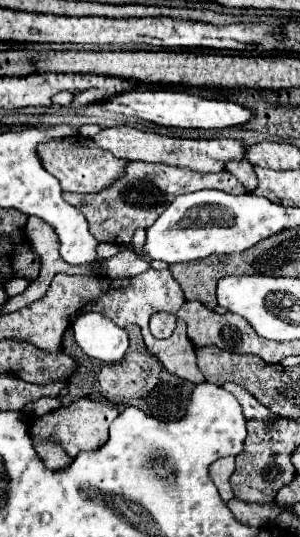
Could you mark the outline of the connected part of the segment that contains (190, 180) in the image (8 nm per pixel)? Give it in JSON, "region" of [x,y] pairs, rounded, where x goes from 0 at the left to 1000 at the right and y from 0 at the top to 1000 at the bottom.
{"region":[[[430,304],[423,326],[410,326],[410,333],[397,333],[397,341],[370,345],[357,356],[337,356],[317,363],[210,359],[210,371],[283,400],[297,415],[297,434],[330,453],[430,456],[443,445],[443,434],[457,426],[497,426],[590,363],[617,363],[670,352],[723,352],[770,363],[823,359],[817,348],[757,318],[663,322],[663,318],[597,315],[570,307],[530,307],[530,304]]]}

